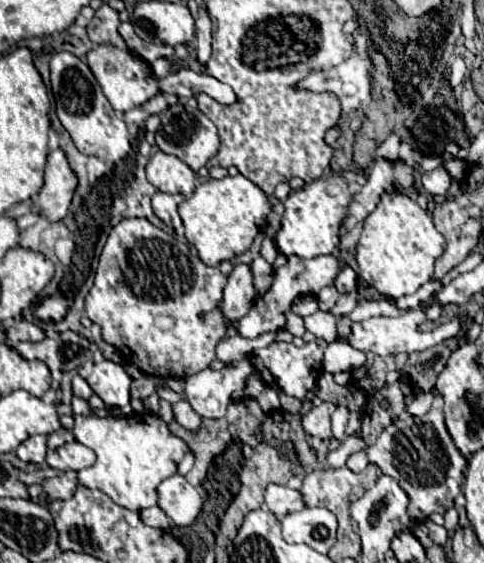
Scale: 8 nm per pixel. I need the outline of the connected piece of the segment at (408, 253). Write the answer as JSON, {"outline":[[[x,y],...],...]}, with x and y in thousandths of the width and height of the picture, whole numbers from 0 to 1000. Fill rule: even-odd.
{"outline":[[[824,339],[791,343],[775,375],[758,382],[738,428],[740,488],[800,528],[849,524],[890,496],[895,467],[915,449],[915,435],[919,421],[899,407],[882,375]]]}

